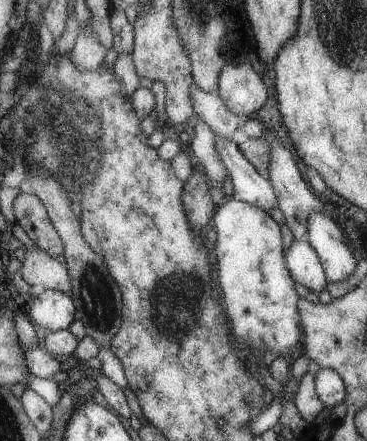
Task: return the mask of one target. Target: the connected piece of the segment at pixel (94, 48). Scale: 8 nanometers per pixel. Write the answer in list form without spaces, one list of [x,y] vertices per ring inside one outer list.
[[[82,28],[68,52],[75,68],[80,71],[93,70],[104,59],[107,49],[97,40],[90,28]]]

